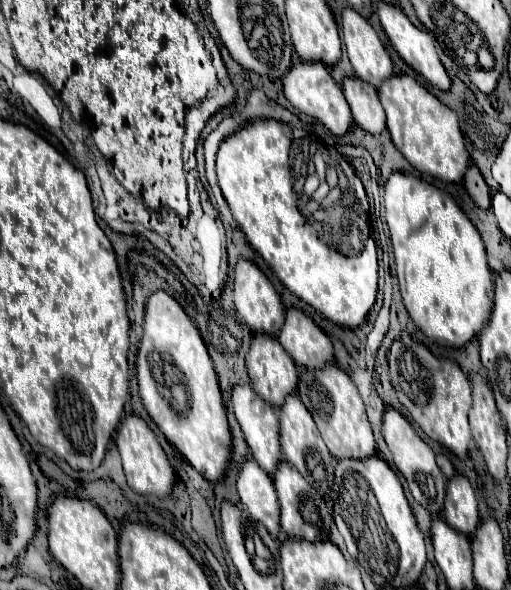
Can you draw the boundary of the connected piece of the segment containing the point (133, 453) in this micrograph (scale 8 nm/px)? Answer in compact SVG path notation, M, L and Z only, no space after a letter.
M128 414L122 418L120 426L118 426L118 434L116 434L116 446L120 450L122 456L122 466L124 466L124 474L128 480L128 486L142 496L158 496L158 498L166 498L170 496L174 484L176 484L176 474L168 462L166 452L162 450L162 446L158 444L154 432L148 428L148 424L136 416L136 414Z

